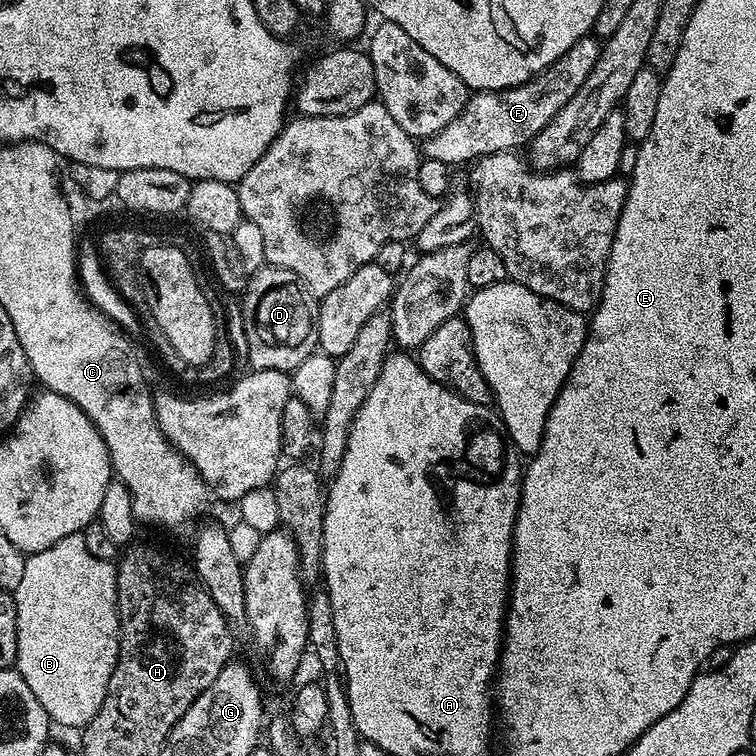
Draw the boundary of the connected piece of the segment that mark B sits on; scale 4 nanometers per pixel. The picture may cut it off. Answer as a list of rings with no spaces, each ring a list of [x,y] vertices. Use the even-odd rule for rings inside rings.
[[[75,532],[25,559],[22,582],[18,582],[14,595],[18,614],[18,658],[14,668],[33,690],[53,725],[82,730],[94,714],[98,714],[110,686],[110,674],[114,674],[114,666],[120,657],[116,564],[94,558],[94,554],[86,550],[83,535]]]

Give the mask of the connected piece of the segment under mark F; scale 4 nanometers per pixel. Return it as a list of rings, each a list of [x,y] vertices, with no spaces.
[[[595,35],[581,36],[578,42],[560,60],[556,60],[545,72],[501,92],[476,92],[469,95],[466,106],[438,134],[427,137],[422,144],[425,157],[434,162],[446,162],[450,166],[467,165],[481,156],[495,152],[510,152],[531,145],[543,128],[578,94],[578,86],[586,82],[594,62],[600,57],[601,41]]]

